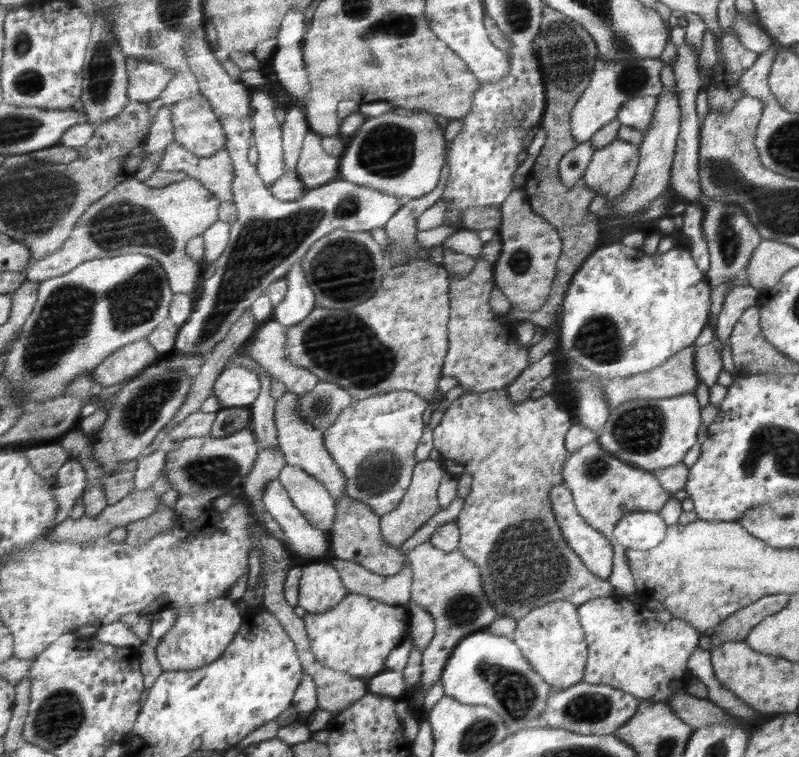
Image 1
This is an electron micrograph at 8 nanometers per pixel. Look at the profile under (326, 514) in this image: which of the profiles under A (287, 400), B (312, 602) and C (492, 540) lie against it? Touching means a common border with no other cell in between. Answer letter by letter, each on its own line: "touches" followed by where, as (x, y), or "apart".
A: touches (314, 478)
B: apart
C: apart

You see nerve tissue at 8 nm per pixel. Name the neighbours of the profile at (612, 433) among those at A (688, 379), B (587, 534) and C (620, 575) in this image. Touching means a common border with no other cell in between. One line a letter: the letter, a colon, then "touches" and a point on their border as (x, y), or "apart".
A: touches (653, 398)
B: apart
C: touches (601, 445)

